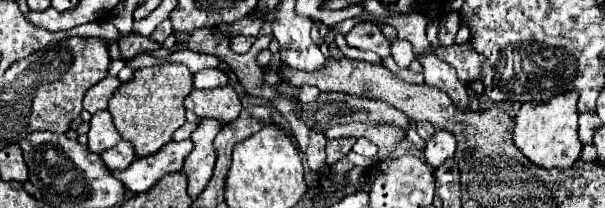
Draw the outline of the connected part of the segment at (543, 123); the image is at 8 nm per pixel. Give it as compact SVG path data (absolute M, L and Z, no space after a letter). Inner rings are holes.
M577 92L553 96L545 104L523 104L515 116L513 142L521 150L521 154L527 156L539 168L567 170L579 160L583 148L583 144L577 138L577 116Z

